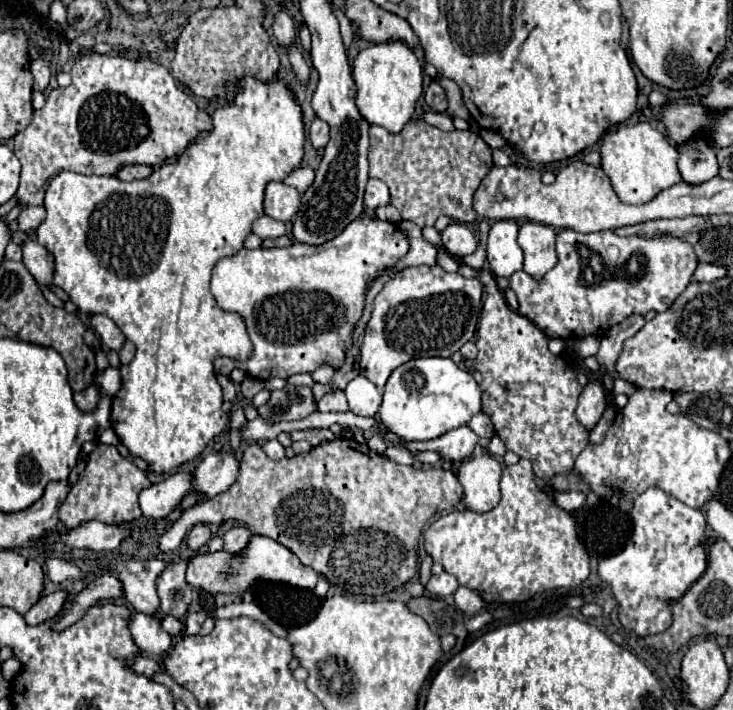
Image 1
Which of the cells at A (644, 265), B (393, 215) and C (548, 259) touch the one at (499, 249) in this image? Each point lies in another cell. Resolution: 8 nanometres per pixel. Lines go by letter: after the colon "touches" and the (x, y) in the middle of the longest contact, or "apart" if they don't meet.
A: touches (514, 272)
B: apart
C: touches (520, 247)

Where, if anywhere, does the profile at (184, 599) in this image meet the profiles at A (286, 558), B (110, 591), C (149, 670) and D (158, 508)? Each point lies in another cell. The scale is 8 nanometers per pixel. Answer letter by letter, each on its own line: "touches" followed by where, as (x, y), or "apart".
A: touches (184, 574)
B: apart
C: apart
D: apart

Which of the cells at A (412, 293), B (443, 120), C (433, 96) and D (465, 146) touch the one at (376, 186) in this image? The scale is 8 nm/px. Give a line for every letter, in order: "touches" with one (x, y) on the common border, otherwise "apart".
A: apart
B: apart
C: apart
D: touches (385, 184)

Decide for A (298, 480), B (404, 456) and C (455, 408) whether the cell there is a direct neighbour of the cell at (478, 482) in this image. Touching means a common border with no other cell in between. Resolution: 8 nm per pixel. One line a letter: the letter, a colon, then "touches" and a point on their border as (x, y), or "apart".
A: touches (460, 483)
B: apart
C: apart

